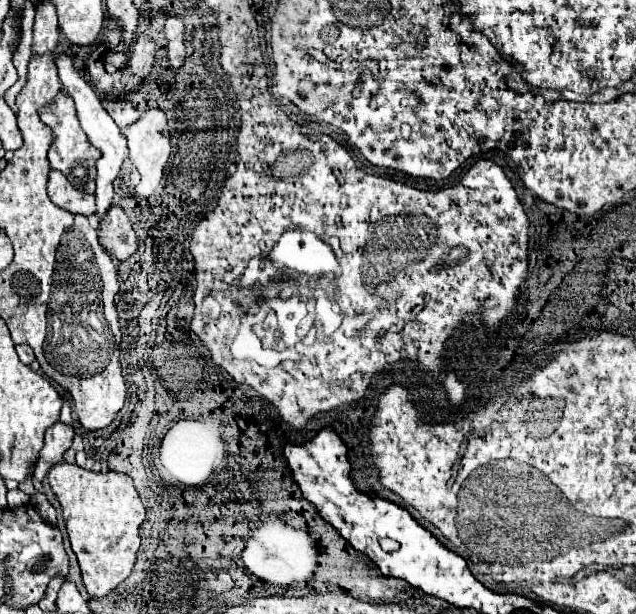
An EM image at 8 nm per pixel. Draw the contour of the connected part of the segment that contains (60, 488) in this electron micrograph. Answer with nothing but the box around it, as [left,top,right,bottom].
[48,462,144,598]

